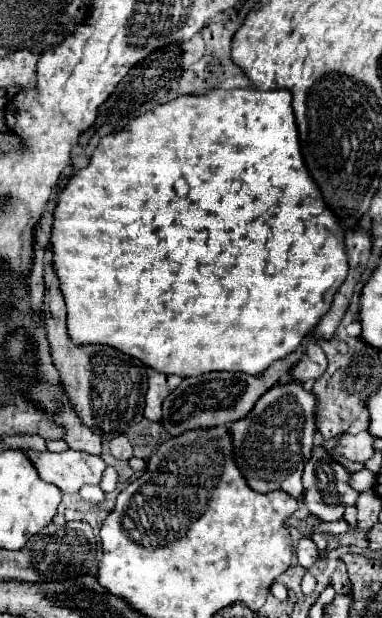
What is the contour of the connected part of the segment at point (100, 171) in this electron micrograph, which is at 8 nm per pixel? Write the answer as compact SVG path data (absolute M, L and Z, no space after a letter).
M210 89L204 95L186 95L186 97L178 97L174 101L168 101L164 105L158 105L156 109L142 113L138 117L134 117L124 129L113 132L112 135L106 135L100 139L98 147L94 149L88 167L76 171L70 181L66 183L66 187L62 189L62 193L58 195L56 201L56 209L54 209L54 221L52 221L52 235L50 235L50 245L48 249L52 251L52 267L58 275L60 281L60 291L64 295L64 303L68 309L68 335L72 337L72 341L76 345L110 345L126 355L132 355L136 359L140 359L144 365L152 367L158 373L174 373L180 377L192 377L192 375L202 375L202 373L210 373L210 371L242 371L242 373L262 373L266 371L274 361L284 359L286 355L290 355L300 343L302 339L310 333L310 329L314 329L314 325L328 313L330 303L334 293L340 289L342 281L346 279L348 273L348 257L344 251L344 233L334 217L334 213L330 213L330 209L324 205L318 187L314 185L310 173L306 171L306 165L302 161L300 155L300 143L298 143L298 129L296 129L296 121L294 121L294 113L292 113L292 95L286 89L278 89L278 91L258 91L258 89Z

